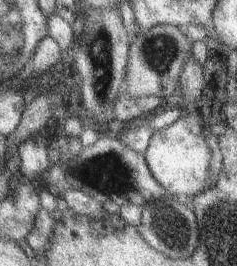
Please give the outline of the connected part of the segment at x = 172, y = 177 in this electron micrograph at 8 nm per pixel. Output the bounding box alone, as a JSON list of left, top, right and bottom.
[143,108,211,199]

